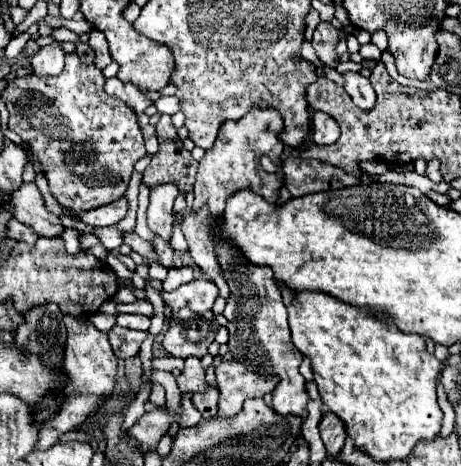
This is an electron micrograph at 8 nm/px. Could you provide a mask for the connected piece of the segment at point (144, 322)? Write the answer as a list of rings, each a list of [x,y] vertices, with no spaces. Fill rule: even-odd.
[[[118,314],[116,324],[118,326],[124,326],[124,328],[148,330],[150,328],[150,318],[148,316],[142,316],[142,314]]]

